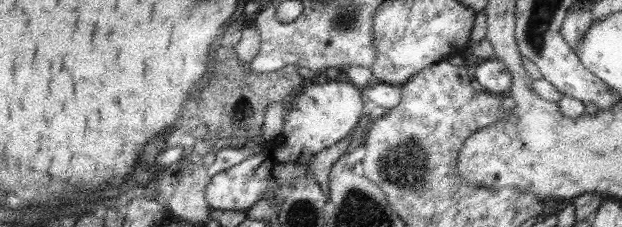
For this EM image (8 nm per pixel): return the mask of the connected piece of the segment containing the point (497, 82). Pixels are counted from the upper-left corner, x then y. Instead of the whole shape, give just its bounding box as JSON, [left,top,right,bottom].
[473,57,511,97]

